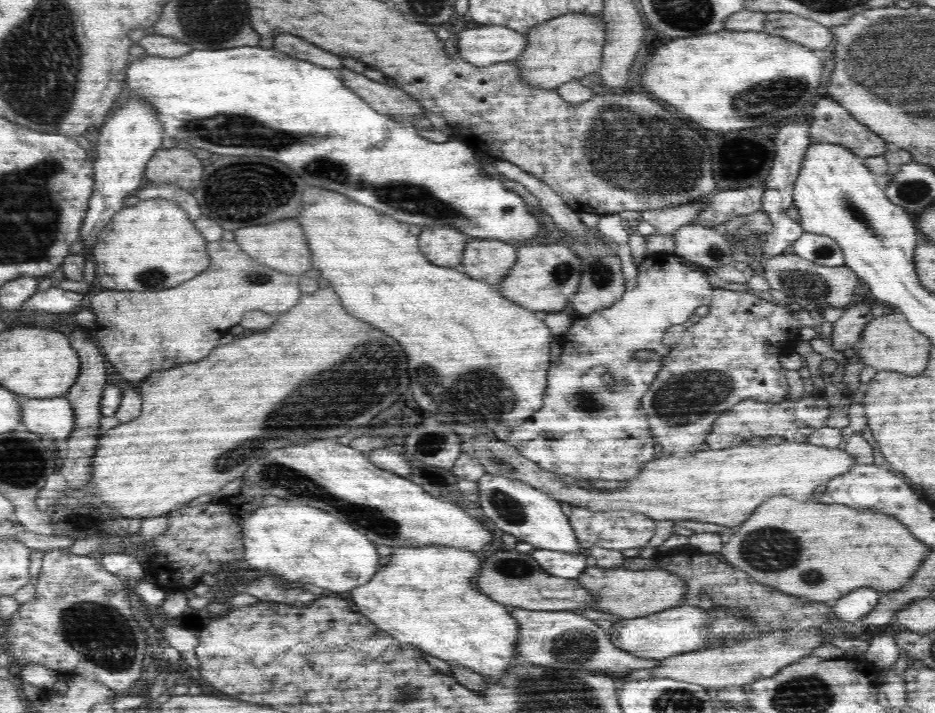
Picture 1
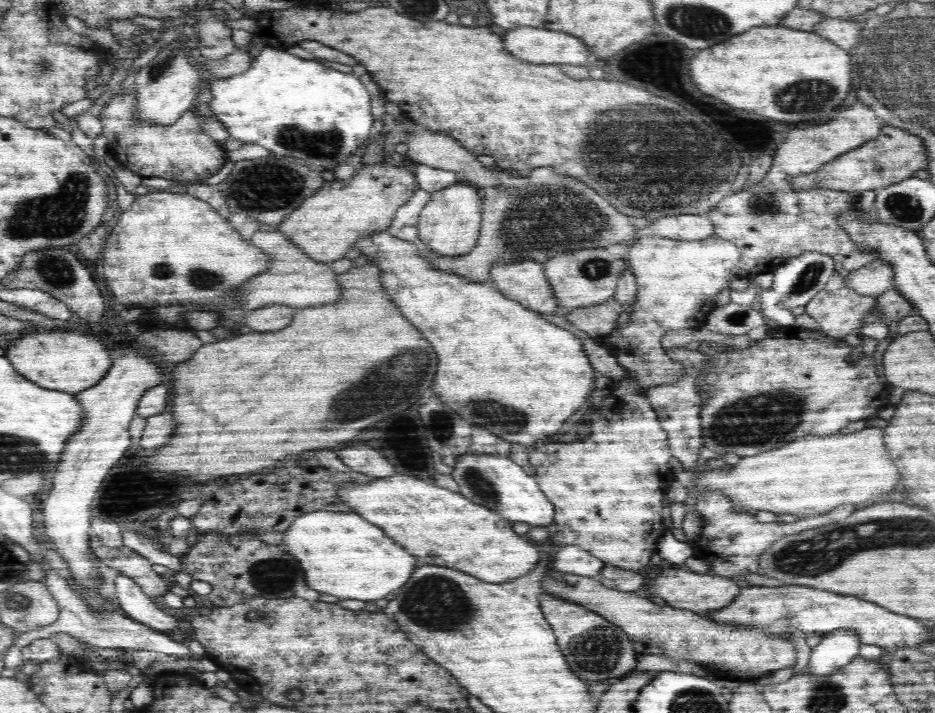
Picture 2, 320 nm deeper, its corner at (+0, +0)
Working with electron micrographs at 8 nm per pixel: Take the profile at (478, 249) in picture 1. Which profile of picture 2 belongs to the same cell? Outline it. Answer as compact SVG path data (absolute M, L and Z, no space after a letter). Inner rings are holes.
M532 260L520 264L496 264L490 272L491 284L509 299L539 314L559 310L551 284L544 276L544 266Z

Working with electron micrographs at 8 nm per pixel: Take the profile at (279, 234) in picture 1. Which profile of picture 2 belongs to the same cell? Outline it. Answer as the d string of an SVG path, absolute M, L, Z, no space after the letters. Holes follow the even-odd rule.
M385 162L362 164L356 176L348 182L339 179L334 179L333 183L325 181L318 192L306 198L278 224L278 231L304 249L312 259L331 263L344 257L360 238L388 231L396 210L420 189L413 166L393 166Z

